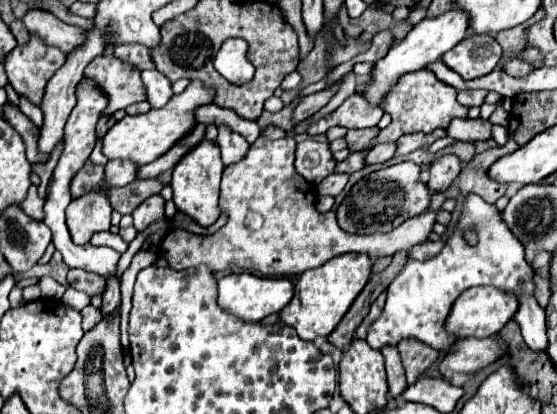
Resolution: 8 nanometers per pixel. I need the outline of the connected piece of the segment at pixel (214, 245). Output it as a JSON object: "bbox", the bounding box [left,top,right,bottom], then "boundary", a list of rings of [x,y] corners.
{"bbox":[158,137,436,277],"boundary":[[[258,137],[240,163],[224,169],[220,209],[228,213],[228,223],[208,237],[172,229],[160,243],[158,255],[164,257],[172,269],[190,269],[204,263],[214,273],[240,269],[270,277],[296,277],[344,253],[366,253],[370,259],[378,259],[428,241],[436,223],[436,211],[424,211],[390,233],[344,233],[332,211],[316,211],[316,185],[296,173],[294,151],[296,141]]]}

